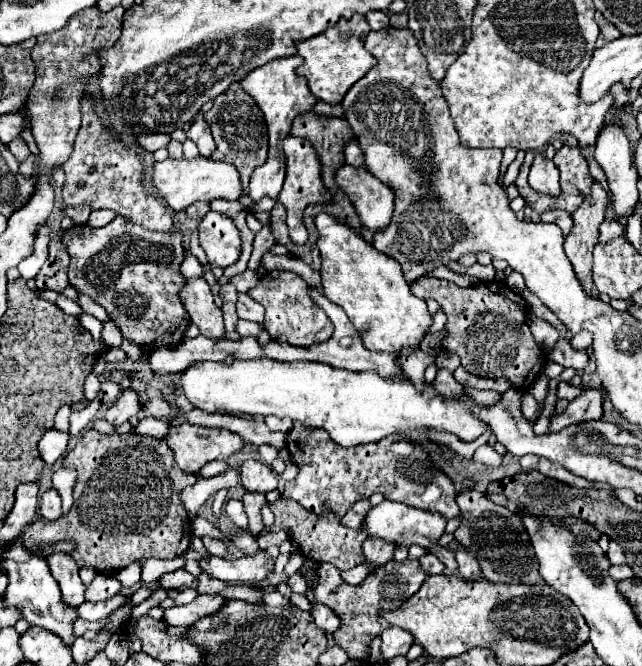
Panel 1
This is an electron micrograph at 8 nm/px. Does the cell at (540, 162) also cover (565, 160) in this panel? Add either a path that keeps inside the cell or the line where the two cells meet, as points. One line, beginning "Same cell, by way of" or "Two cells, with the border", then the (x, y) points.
Two cells, with the border (528, 180), (530, 186), (536, 192), (548, 196), (559, 196), (561, 192), (561, 174), (554, 160)

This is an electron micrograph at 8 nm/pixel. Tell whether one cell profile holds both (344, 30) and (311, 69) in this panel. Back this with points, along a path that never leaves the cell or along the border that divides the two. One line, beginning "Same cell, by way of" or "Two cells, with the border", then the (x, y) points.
Same cell, by way of (320, 63)

